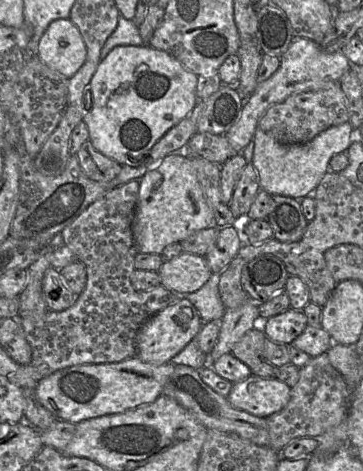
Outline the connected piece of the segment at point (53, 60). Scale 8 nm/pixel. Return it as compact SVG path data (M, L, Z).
M69 18L56 19L41 36L36 54L48 67L70 79L83 65L86 47Z

